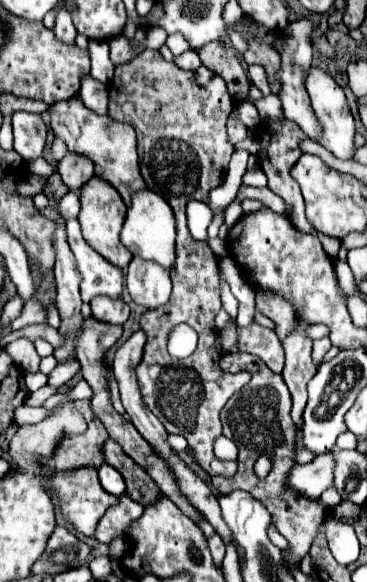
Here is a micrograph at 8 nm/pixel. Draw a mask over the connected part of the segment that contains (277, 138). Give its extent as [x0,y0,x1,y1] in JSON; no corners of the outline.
[259,120,317,234]

